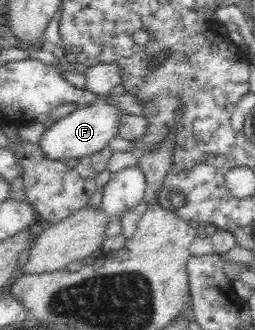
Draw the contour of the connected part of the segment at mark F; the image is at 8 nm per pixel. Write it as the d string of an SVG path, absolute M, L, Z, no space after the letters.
M100 96L85 108L78 107L69 116L59 119L46 128L39 146L48 158L54 160L66 160L66 158L80 158L81 156L90 155L109 146L111 140L119 136L120 120L124 114L120 107L105 96Z

